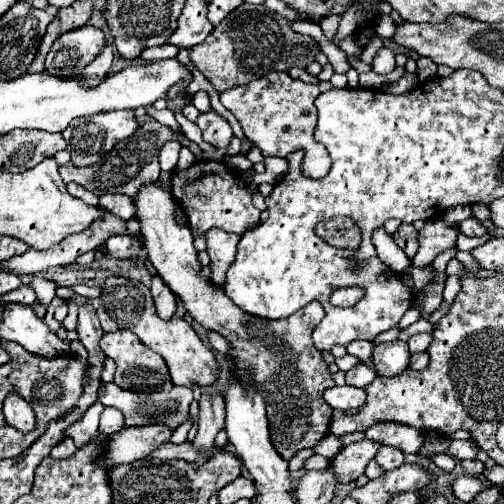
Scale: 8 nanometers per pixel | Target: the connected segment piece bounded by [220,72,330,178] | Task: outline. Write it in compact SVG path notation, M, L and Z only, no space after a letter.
M270 72L268 76L264 78L258 78L258 80L252 80L250 84L246 86L236 86L236 88L230 88L228 92L220 92L220 102L236 116L236 120L240 122L240 126L244 128L244 134L246 138L256 144L262 154L266 156L288 156L290 152L294 150L306 150L306 154L310 156L310 162L308 162L308 176L312 178L322 178L328 174L330 170L330 156L328 152L324 150L324 146L316 144L316 140L312 138L314 134L314 126L316 126L316 106L314 106L314 100L316 96L320 94L320 88L318 84L306 84L302 80L294 80L290 78L286 72Z

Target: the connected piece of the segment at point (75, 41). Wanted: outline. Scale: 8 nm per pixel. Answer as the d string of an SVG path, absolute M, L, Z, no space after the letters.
M94 26L64 32L46 56L46 72L58 78L78 78L106 44L104 32Z

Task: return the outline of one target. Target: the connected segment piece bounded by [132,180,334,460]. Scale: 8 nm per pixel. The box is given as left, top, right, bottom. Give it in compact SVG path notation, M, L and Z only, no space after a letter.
M160 180L142 184L132 200L136 204L136 220L140 222L142 246L160 278L184 302L184 308L198 324L220 332L234 346L232 358L238 358L238 368L254 372L256 388L266 400L274 448L284 460L290 460L302 448L312 448L328 432L332 418L332 408L324 402L322 392L332 388L334 380L310 338L316 324L324 318L324 308L318 302L310 302L284 320L262 320L240 312L220 288L214 288L208 284L208 278L200 276L202 266L192 244L194 238L190 228L178 222L180 210L166 186Z

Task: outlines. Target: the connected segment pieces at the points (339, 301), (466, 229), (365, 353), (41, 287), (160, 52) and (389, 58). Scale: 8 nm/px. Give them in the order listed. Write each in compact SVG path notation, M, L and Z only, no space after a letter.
M338 288L330 296L330 304L340 306L340 308L350 308L350 306L358 304L362 294L364 294L362 288Z
M472 216L472 218L466 218L464 222L460 222L458 228L460 228L460 232L466 234L466 236L478 236L478 238L480 238L480 236L486 236L486 234L488 234L488 230L486 230L486 228L480 224L480 220L476 220L474 216Z
M354 340L354 342L350 342L350 344L346 346L348 354L356 356L360 362L370 360L370 356L372 356L372 348L374 348L374 344L372 344L372 342L366 342L366 340Z
M34 276L32 282L30 282L30 288L36 292L36 300L46 306L48 302L52 302L56 298L56 288L58 284L52 282L52 280L46 280L42 276Z
M164 44L164 46L154 46L154 48L146 48L140 58L142 60L166 60L166 58L176 58L178 56L178 48L174 44Z
M380 48L378 54L374 56L374 62L372 62L372 68L374 72L378 74L388 74L396 68L396 62L394 62L394 52L390 48Z

